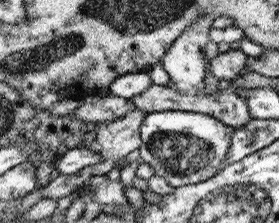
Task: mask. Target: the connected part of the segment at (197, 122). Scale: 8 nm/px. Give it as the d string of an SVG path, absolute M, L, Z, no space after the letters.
M180 110L150 112L140 127L139 157L171 186L192 185L213 178L219 168L223 168L223 160L229 152L229 139L235 132L235 127L227 126L206 113Z

